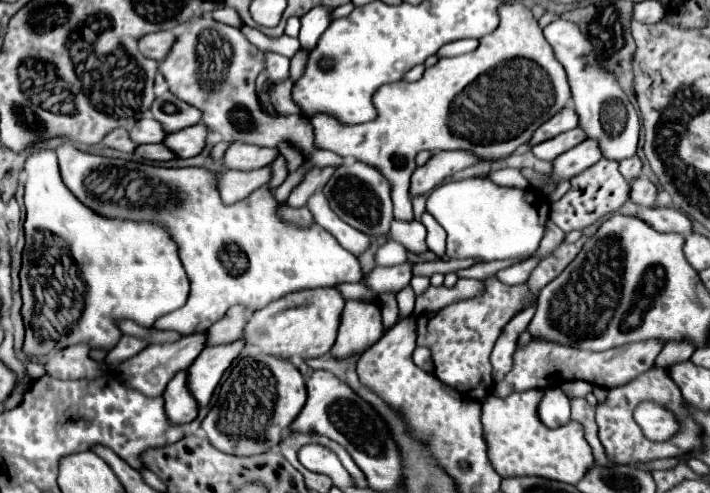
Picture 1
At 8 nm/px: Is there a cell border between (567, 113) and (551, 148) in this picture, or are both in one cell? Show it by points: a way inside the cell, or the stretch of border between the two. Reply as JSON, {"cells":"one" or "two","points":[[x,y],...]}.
{"cells":"two","points":[[531,147],[537,146],[538,144],[545,142],[546,140],[550,140],[550,138],[555,138],[556,136],[563,134],[564,132],[577,128]]}

